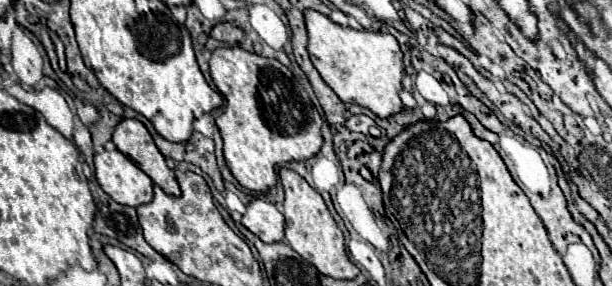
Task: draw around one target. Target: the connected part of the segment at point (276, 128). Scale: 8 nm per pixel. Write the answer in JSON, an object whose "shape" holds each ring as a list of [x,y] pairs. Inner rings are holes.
{"shape":[[[235,46],[213,50],[209,70],[217,90],[225,98],[225,110],[215,120],[223,138],[225,160],[243,188],[267,192],[277,184],[277,164],[317,156],[323,146],[323,120],[287,66]]]}

